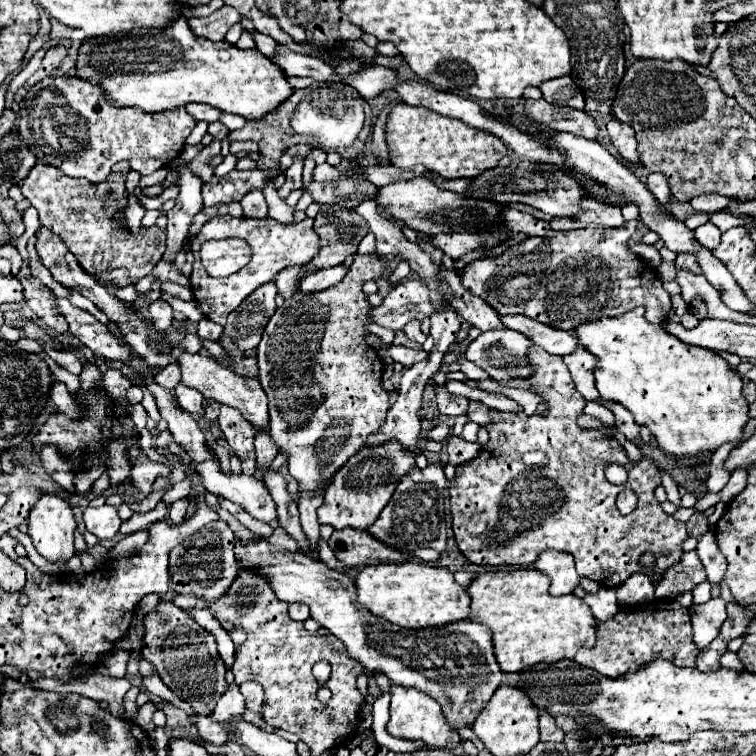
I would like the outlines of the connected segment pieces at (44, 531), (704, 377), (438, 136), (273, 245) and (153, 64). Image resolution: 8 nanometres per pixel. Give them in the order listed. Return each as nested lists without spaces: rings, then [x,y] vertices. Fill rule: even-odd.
[[[44,494],[28,516],[28,536],[38,554],[50,562],[66,562],[76,554],[76,520],[70,504],[54,494]]]
[[[636,308],[612,318],[604,316],[600,320],[586,322],[576,328],[576,336],[580,340],[580,346],[598,356],[598,366],[594,374],[600,396],[620,402],[626,410],[630,410],[636,422],[650,428],[658,448],[674,456],[676,462],[696,462],[704,458],[704,454],[716,452],[722,444],[740,444],[744,440],[744,426],[750,420],[748,402],[742,396],[744,380],[716,352],[684,344],[672,334],[664,332],[660,326],[648,324],[644,320],[644,308]]]
[[[398,102],[388,114],[386,144],[390,150],[390,162],[396,168],[410,170],[416,164],[438,172],[442,178],[476,178],[484,170],[490,170],[506,156],[506,146],[490,132],[468,128],[462,120],[444,118],[438,112],[420,106],[408,106]]]
[[[230,214],[226,216],[214,216],[212,220],[208,220],[200,232],[196,234],[196,238],[192,238],[190,242],[190,250],[196,258],[194,262],[194,270],[190,276],[190,286],[194,292],[194,298],[198,302],[198,306],[202,308],[204,316],[210,318],[212,322],[224,326],[226,316],[240,306],[240,302],[250,296],[256,288],[260,288],[262,284],[270,282],[276,278],[278,272],[282,272],[288,266],[304,266],[308,264],[318,252],[320,252],[320,238],[312,228],[312,218],[304,218],[298,224],[282,224],[274,218],[264,218],[264,220],[256,220],[256,218],[234,218]],[[212,238],[242,238],[250,244],[252,248],[252,260],[238,270],[236,274],[232,274],[230,278],[212,278],[204,266],[198,262],[198,250],[206,240]]]
[[[178,16],[164,28],[152,28],[148,30],[148,34],[98,36],[82,42],[76,60],[76,76],[98,86],[104,92],[106,100],[116,108],[132,106],[142,112],[164,112],[172,108],[184,108],[192,102],[202,102],[224,112],[240,114],[246,120],[262,118],[294,92],[294,88],[286,82],[282,70],[260,50],[240,50],[226,40],[212,42],[208,38],[200,38],[190,30],[184,16]]]

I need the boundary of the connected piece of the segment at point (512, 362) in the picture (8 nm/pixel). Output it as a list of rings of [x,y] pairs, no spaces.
[[[488,330],[488,332],[482,332],[476,340],[472,340],[468,346],[466,346],[466,358],[470,362],[474,362],[476,366],[480,366],[482,370],[488,372],[490,378],[498,380],[498,382],[504,382],[504,380],[510,380],[510,378],[524,378],[528,374],[528,368],[526,370],[518,370],[518,368],[524,368],[526,366],[526,348],[528,348],[530,340],[516,332],[516,330]]]

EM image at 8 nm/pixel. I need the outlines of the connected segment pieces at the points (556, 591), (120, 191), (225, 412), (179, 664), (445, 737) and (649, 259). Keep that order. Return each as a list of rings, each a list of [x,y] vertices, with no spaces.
[[[542,552],[534,562],[534,568],[550,576],[550,594],[562,596],[574,592],[580,582],[580,576],[574,568],[574,558],[564,552]]]
[[[120,160],[112,168],[112,174],[106,182],[92,184],[84,178],[64,176],[64,172],[60,172],[58,168],[36,162],[32,172],[28,172],[22,182],[22,194],[38,210],[40,224],[62,236],[68,250],[76,256],[78,264],[88,274],[96,276],[96,280],[100,282],[112,280],[112,284],[116,284],[118,288],[136,284],[140,278],[150,274],[150,270],[160,262],[166,248],[166,234],[156,226],[142,228],[138,236],[132,236],[130,232],[120,232],[110,224],[112,214],[126,208],[128,194],[124,182],[128,170],[130,164],[126,160]]]
[[[220,408],[218,426],[224,432],[224,438],[228,440],[232,452],[242,460],[244,474],[252,474],[256,468],[254,466],[254,448],[252,448],[256,430],[252,428],[252,424],[248,420],[244,420],[244,416],[240,416],[240,412],[236,408]]]
[[[162,600],[144,616],[144,628],[144,658],[156,666],[158,676],[172,692],[188,700],[194,712],[210,714],[220,694],[228,688],[224,678],[226,666],[216,650],[214,636],[200,628],[200,624],[196,624],[186,610],[174,606],[170,600]]]
[[[392,684],[392,702],[390,702],[390,722],[386,730],[394,738],[404,738],[404,740],[422,740],[426,748],[456,748],[460,742],[460,736],[448,726],[440,704],[432,700],[430,696],[416,692],[414,688],[400,688]]]
[[[629,243],[628,249],[631,252],[634,252],[641,256],[651,268],[652,266],[659,266],[662,262],[662,258],[658,250],[652,245],[647,245],[643,243]]]

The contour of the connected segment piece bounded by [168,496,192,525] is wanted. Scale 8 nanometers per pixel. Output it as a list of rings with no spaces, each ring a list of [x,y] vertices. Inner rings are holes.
[[[186,496],[186,498],[180,498],[180,500],[176,500],[174,504],[170,504],[168,514],[170,514],[170,519],[174,524],[179,525],[184,520],[190,500],[192,500],[192,498]]]

